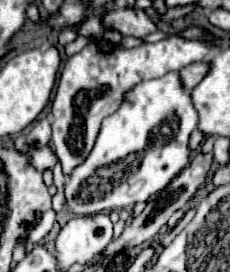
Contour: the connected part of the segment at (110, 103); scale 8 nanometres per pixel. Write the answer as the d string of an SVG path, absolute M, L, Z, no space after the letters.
M170 36L156 44L140 44L138 48L122 48L106 42L92 40L78 54L70 56L60 74L58 90L52 102L52 144L60 158L64 174L70 174L90 154L98 136L100 124L106 116L114 114L124 102L124 94L142 80L160 78L168 72L176 72L192 62L208 58L210 48L198 40L184 40Z

